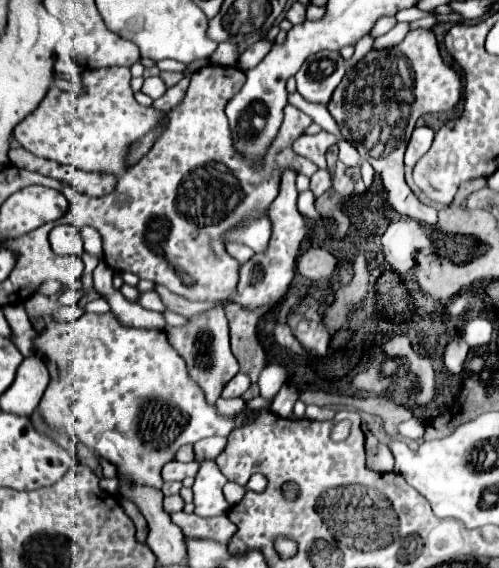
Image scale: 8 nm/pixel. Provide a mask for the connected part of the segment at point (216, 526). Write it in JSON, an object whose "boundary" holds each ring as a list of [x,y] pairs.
{"boundary":[[[196,500],[193,502],[195,505],[195,514],[174,512],[172,514],[172,522],[182,528],[182,532],[184,532],[186,538],[190,535],[190,538],[210,538],[210,540],[228,544],[230,536],[236,532],[236,526],[228,520],[228,516],[224,516],[227,512],[216,514],[216,516],[196,516]]]}

